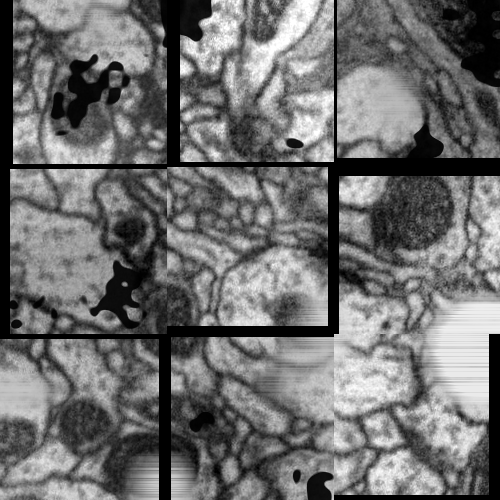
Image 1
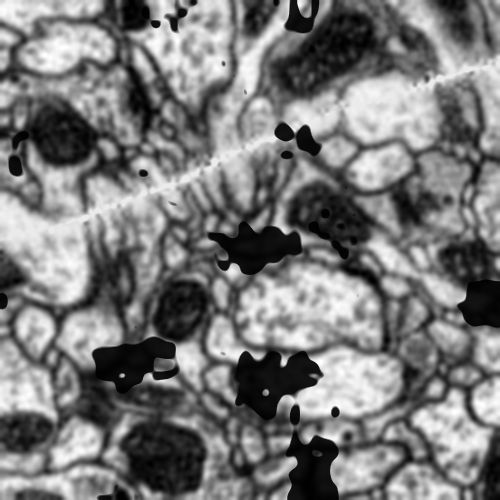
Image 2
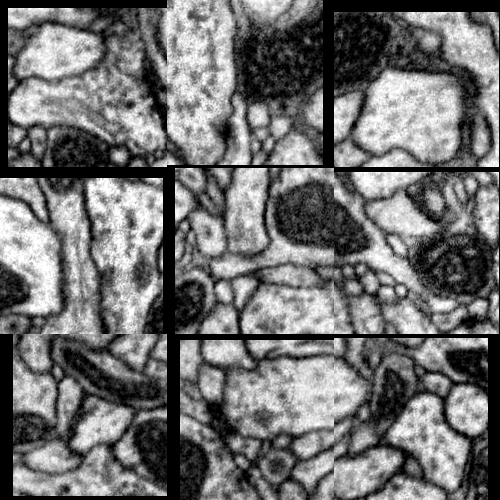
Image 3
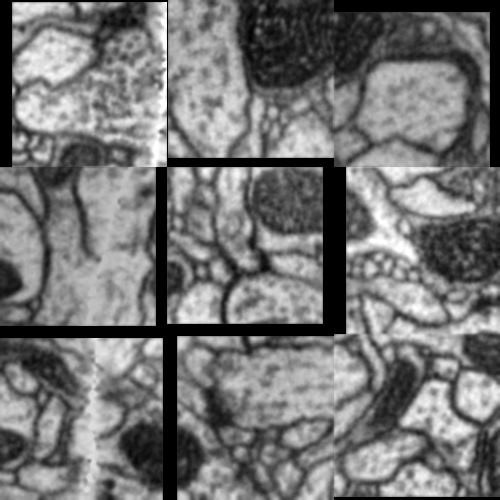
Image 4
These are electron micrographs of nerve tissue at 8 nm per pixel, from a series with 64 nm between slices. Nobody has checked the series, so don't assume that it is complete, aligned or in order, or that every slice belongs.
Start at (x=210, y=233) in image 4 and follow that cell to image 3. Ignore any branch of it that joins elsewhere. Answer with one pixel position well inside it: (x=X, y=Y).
(x=212, y=235)

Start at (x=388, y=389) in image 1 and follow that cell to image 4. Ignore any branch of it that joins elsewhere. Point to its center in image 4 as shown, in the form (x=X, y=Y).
(x=270, y=387)

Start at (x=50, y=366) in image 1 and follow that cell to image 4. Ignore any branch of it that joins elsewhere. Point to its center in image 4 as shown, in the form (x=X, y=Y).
(x=49, y=430)

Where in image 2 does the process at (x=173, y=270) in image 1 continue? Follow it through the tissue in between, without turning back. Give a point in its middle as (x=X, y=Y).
(x=176, y=254)

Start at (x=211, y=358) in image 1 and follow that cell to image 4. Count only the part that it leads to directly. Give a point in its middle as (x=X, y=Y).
(x=198, y=313)

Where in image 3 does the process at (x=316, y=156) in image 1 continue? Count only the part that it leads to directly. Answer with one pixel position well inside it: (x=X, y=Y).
(x=344, y=157)

